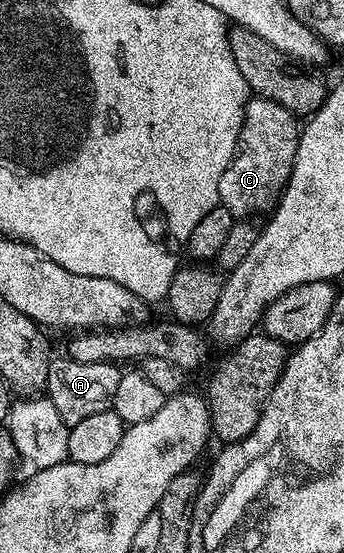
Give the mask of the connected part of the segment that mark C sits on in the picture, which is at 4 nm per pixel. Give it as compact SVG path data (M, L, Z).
M255 95L248 100L239 122L239 142L234 145L229 167L223 169L221 183L217 186L218 204L224 205L230 213L235 214L236 218L250 218L255 215L251 213L265 208L267 204L270 206L282 193L283 186L291 178L291 168L295 162L297 147L299 146L301 125L300 122L297 123L295 121L298 121L296 114L291 113L285 107L281 107L269 99Z

